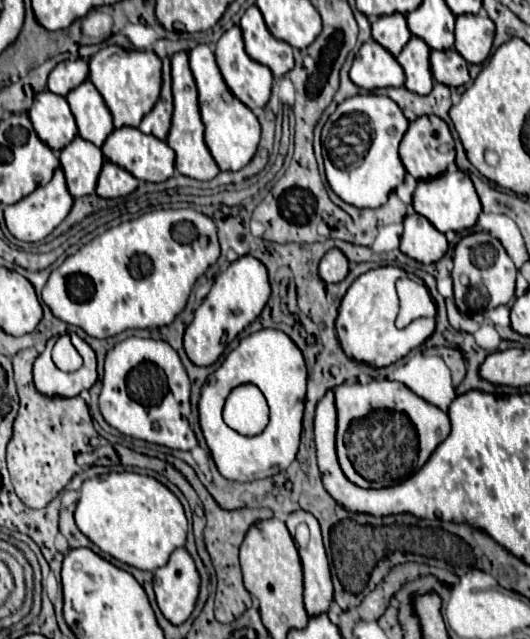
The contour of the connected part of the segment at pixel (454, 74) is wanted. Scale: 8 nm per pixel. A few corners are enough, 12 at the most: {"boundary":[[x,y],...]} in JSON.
{"boundary":[[456,49],[432,51],[434,79],[448,87],[470,81],[468,63]]}

